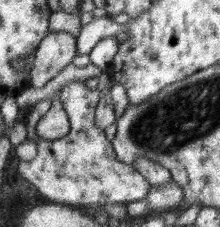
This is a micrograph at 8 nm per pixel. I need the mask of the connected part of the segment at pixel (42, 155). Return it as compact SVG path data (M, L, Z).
M77 80L67 84L61 90L52 91L52 97L64 106L69 122L70 131L57 140L45 140L37 136L39 119L51 108L52 97L43 98L41 102L29 107L27 120L27 138L37 144L37 156L29 162L18 162L17 170L35 188L47 196L49 200L63 205L85 204L93 207L106 202L130 203L143 200L151 190L151 182L147 181L139 172L133 170L132 165L119 162L115 158L115 150L111 141L106 137L105 130L95 126L95 111L102 100L98 89L91 90L84 82Z

